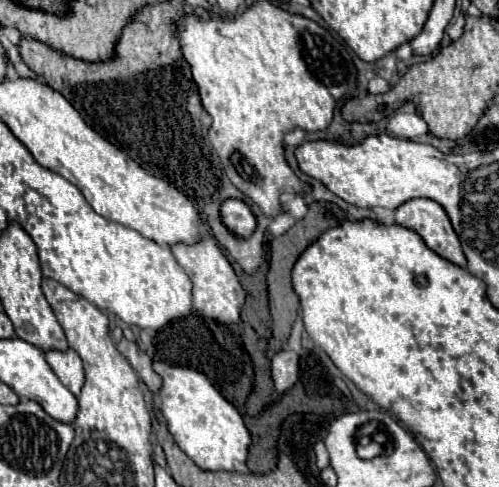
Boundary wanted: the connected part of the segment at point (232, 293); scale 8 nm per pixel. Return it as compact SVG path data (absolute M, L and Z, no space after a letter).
M199 235L199 239L195 243L191 243L191 245L189 243L171 245L171 251L173 251L173 257L177 259L177 263L191 277L191 283L193 283L193 307L199 313L203 313L205 317L211 317L211 319L215 319L219 323L237 323L241 307L245 303L245 291L239 285L239 279L237 279L233 267L229 265L225 255L221 253L217 241L211 239L209 235Z

